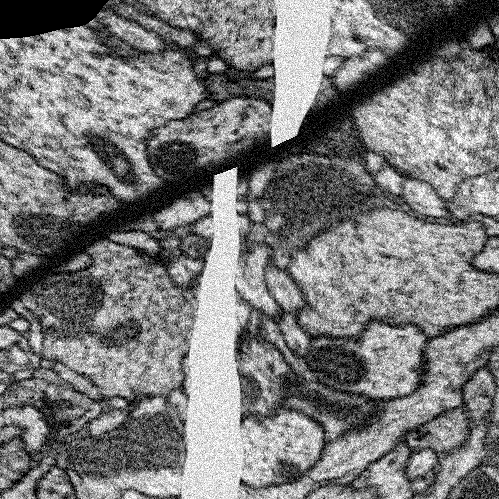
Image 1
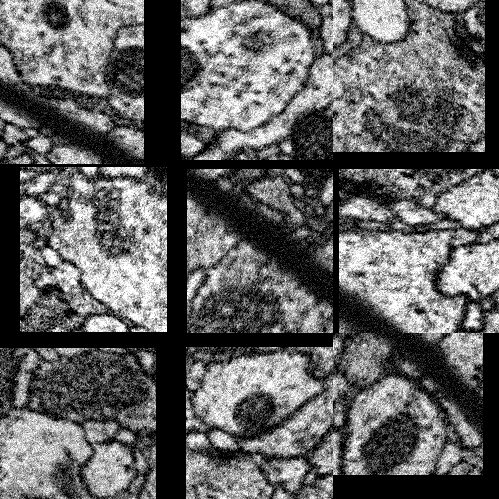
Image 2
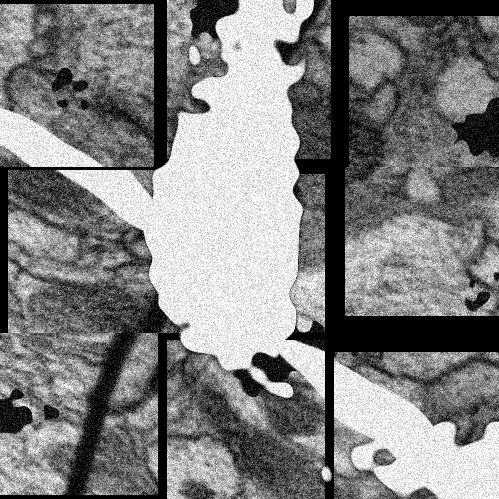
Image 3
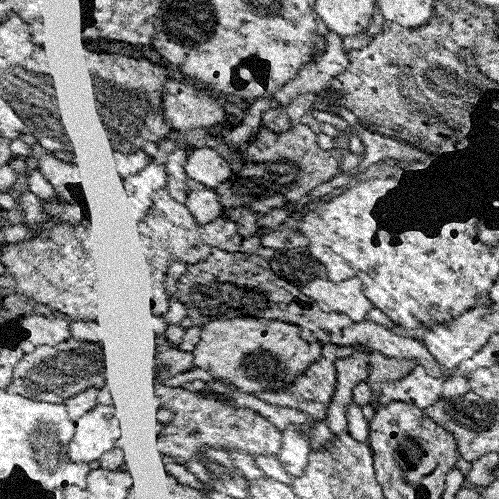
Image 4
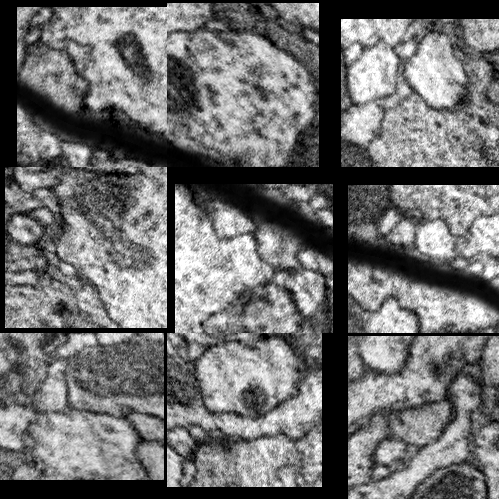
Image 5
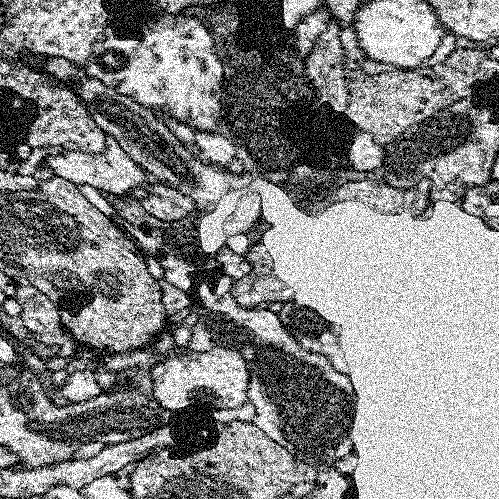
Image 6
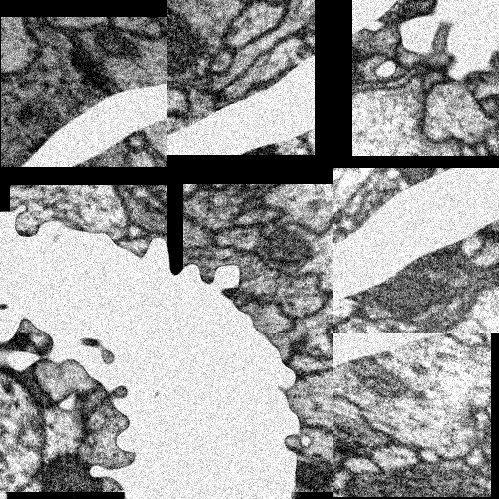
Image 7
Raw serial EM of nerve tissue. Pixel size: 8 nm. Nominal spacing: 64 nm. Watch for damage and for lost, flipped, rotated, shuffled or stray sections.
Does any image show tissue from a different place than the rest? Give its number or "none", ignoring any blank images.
none

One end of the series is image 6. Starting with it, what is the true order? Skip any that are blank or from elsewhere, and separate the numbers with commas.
6, 3, 1, 5, 7, 2, 4

